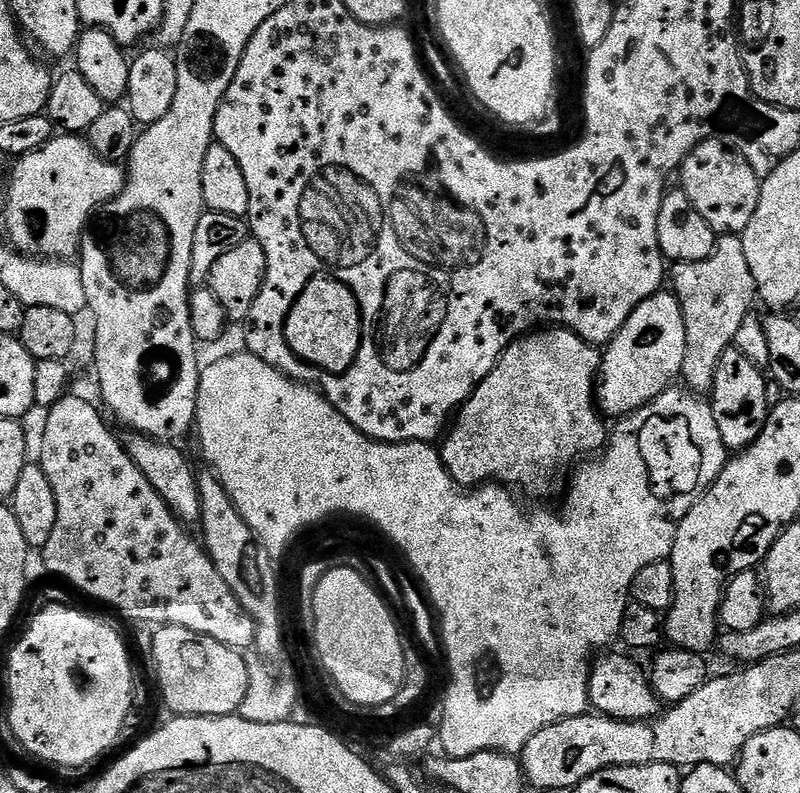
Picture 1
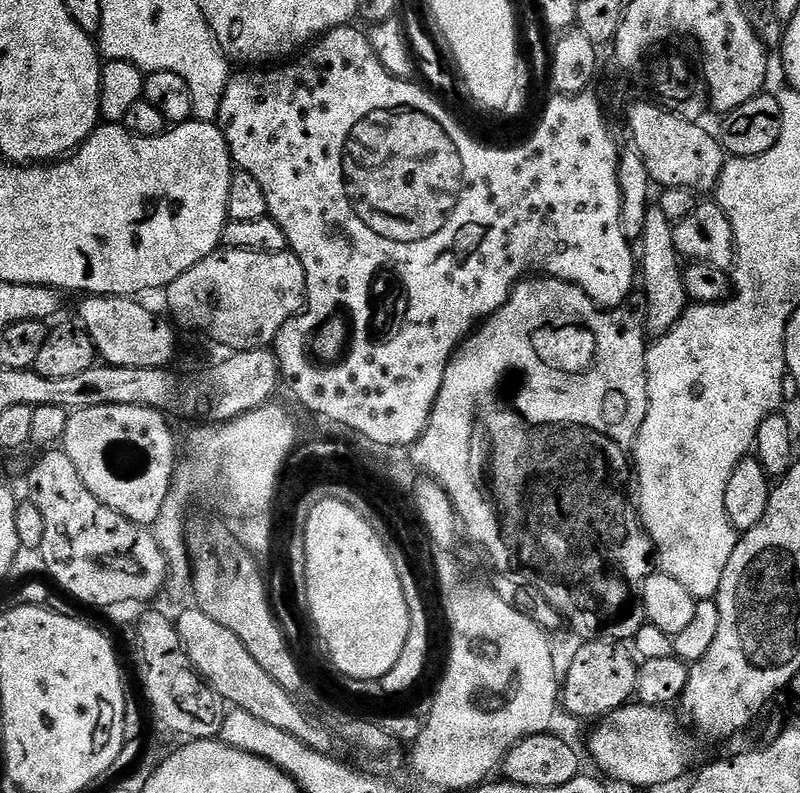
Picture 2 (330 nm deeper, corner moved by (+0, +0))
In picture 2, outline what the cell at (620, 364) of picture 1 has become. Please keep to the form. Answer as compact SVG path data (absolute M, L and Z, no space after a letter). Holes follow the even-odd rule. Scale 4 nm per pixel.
M659 206L649 207L646 214L644 235L639 237L638 264L642 269L642 288L648 299L646 311L646 328L649 333L663 334L671 330L683 318L684 311L690 306L686 286L684 285L684 268L682 257L674 246L674 224L662 214Z

